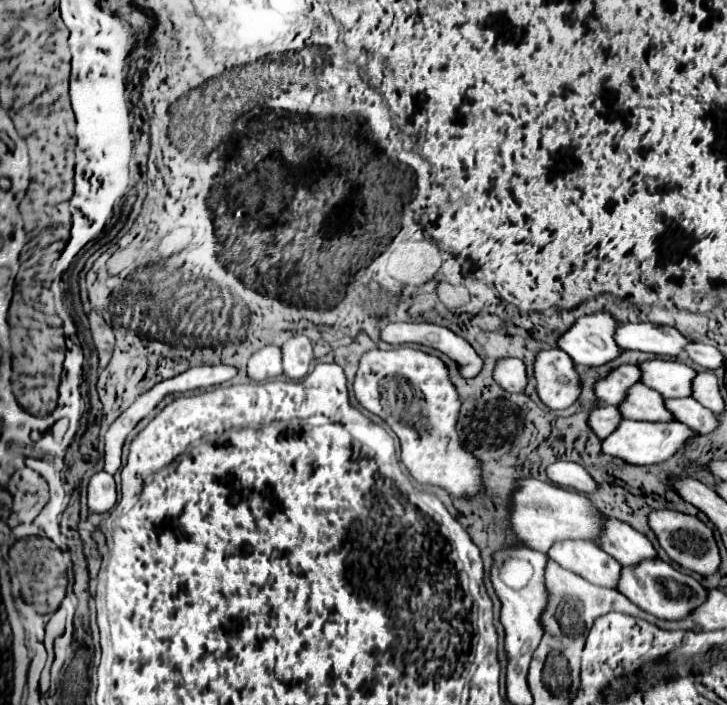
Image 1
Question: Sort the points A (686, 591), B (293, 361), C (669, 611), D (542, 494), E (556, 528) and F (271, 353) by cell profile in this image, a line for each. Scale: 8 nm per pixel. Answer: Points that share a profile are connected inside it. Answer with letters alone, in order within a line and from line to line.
A C
B
D E
F

